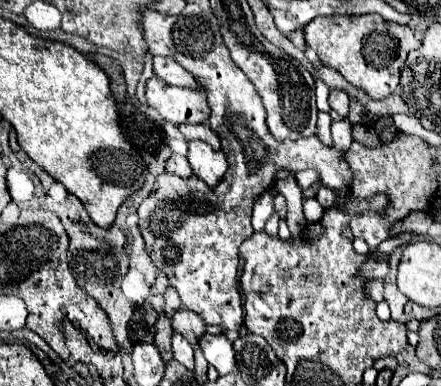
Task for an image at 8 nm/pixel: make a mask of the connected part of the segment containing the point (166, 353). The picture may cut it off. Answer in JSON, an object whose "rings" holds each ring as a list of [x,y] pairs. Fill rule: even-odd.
{"rings":[[[160,314],[156,320],[156,332],[154,332],[154,344],[160,350],[160,356],[164,362],[172,360],[172,348],[170,348],[170,336],[172,336],[172,328],[170,328],[170,320]]]}

